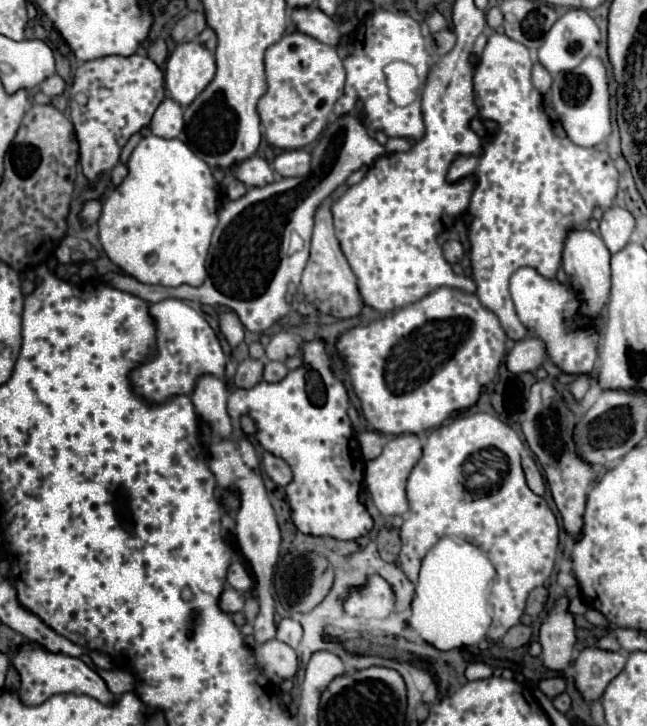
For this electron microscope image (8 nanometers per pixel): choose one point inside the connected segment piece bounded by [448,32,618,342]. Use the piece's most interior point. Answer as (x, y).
(532, 189)

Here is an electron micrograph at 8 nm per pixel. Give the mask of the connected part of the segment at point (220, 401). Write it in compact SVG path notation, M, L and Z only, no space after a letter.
M202 374L196 380L196 386L190 394L196 412L206 420L216 434L222 438L230 436L232 424L230 416L226 412L226 400L228 400L228 388L222 378L212 376L212 374Z

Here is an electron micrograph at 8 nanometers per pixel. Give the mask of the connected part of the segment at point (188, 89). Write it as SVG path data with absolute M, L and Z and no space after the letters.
M198 40L176 46L166 62L166 88L170 96L182 106L190 102L210 84L216 74L214 54Z

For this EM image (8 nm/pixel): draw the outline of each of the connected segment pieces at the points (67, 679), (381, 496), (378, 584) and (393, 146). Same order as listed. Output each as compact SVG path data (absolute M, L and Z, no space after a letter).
M24 644L16 652L16 656L12 658L12 664L16 666L16 670L20 672L20 678L22 678L20 698L22 698L24 704L42 704L50 696L64 694L64 692L88 694L88 696L100 700L102 704L112 704L114 702L114 696L106 688L104 680L92 668L88 668L80 658L50 654L50 652L44 652L38 644Z
M404 434L392 438L382 454L374 460L366 462L366 488L372 496L374 506L380 510L382 516L396 516L396 514L406 514L408 512L408 498L406 498L406 480L410 470L416 466L416 462L422 456L422 440L416 434Z
M370 576L368 584L362 590L350 590L348 600L344 602L344 610L356 616L368 618L386 618L392 612L394 594L388 582L380 576Z
M388 138L386 142L386 152L408 152L410 142L406 138Z

